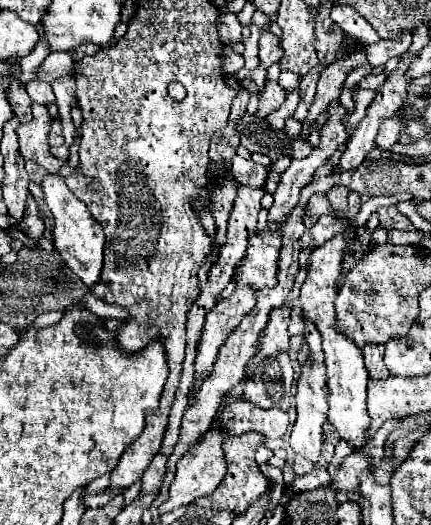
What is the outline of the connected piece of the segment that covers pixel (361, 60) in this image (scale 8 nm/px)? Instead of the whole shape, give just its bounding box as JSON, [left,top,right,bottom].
[298,52,368,140]

